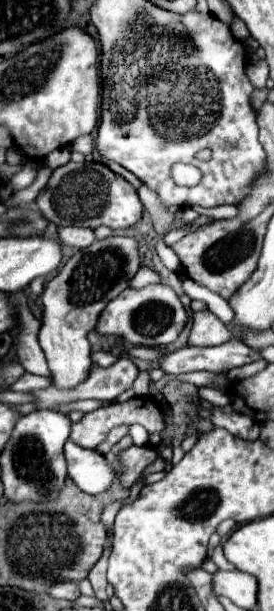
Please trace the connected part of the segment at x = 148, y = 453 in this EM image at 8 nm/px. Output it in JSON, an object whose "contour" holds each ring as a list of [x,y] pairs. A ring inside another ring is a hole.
{"contour":[[[132,445],[130,449],[124,451],[124,465],[126,465],[126,471],[124,471],[124,483],[126,485],[132,485],[140,475],[142,471],[160,457],[160,453],[152,447],[152,445],[144,445],[144,447],[136,447]]]}

